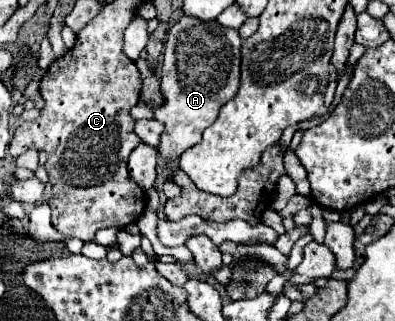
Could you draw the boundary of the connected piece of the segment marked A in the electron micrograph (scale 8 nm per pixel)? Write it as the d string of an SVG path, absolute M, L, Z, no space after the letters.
M182 17L170 29L160 69L164 103L152 107L154 119L166 125L158 143L164 161L174 163L186 149L196 145L202 131L218 117L220 107L236 95L240 85L240 45L238 31L218 21Z

